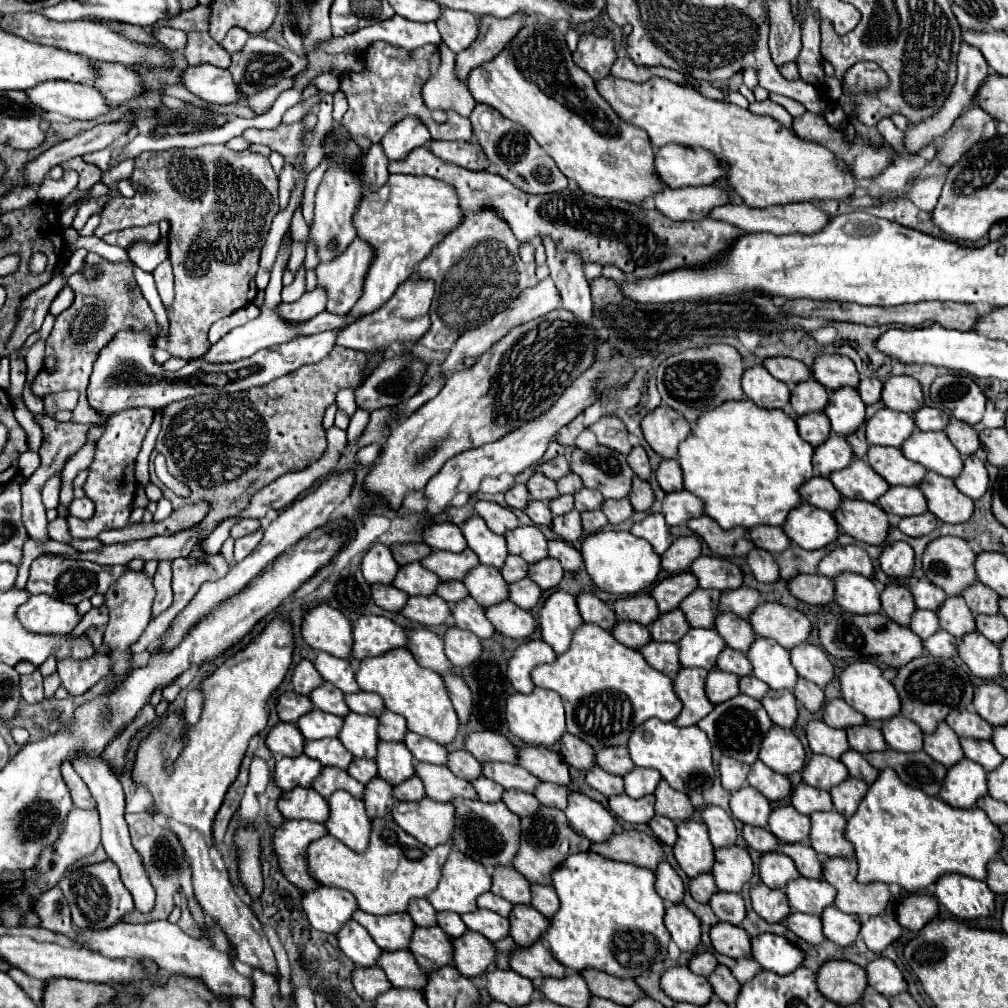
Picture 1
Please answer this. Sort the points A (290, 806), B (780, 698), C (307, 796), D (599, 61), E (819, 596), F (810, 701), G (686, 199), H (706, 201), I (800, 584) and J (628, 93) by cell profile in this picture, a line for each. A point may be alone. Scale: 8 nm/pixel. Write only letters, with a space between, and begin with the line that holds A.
A C
B
D
E I
F
G H
J

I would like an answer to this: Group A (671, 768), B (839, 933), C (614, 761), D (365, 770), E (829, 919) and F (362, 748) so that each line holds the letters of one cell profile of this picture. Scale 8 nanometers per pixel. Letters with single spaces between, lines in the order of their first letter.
A
B E
C
D
F

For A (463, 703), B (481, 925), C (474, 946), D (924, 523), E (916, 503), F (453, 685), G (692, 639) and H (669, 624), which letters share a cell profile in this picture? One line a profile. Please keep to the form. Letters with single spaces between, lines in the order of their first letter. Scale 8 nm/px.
A F
B
C
D
E
G
H

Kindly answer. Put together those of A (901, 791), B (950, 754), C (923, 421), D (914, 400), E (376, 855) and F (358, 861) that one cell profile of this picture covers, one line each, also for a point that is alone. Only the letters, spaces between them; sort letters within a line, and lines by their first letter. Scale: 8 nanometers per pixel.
A
B
C
D
E F

